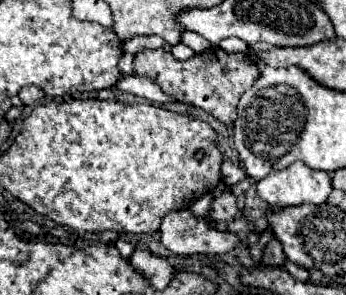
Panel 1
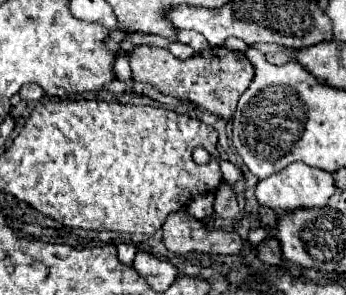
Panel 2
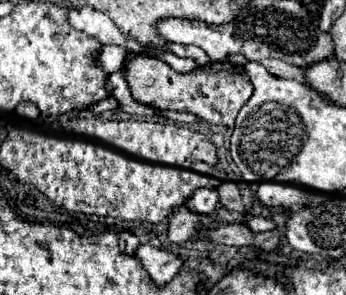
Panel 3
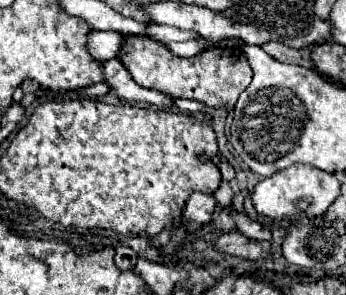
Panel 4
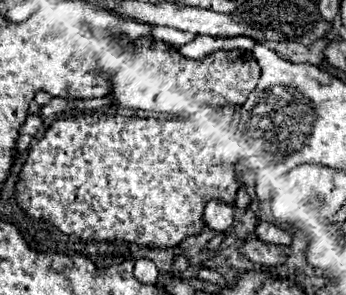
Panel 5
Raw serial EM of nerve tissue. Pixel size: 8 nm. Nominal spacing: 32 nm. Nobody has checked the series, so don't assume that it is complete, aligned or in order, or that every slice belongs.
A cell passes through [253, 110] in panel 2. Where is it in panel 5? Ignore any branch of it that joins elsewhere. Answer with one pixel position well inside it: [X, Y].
[298, 115]

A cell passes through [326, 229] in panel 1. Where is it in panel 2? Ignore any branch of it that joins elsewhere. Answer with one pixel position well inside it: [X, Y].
[324, 239]

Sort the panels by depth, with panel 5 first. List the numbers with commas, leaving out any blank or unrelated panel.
5, 4, 3, 2, 1

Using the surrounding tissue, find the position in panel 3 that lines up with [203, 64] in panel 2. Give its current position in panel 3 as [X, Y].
[203, 79]

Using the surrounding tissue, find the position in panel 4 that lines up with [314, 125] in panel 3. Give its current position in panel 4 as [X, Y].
[315, 107]

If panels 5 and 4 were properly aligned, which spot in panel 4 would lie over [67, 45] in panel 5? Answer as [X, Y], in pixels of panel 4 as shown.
[53, 33]

